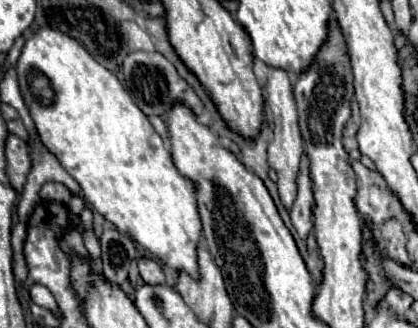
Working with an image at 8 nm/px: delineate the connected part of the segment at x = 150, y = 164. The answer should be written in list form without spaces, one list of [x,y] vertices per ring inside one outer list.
[[[39,27],[23,45],[17,61],[17,77],[23,101],[35,121],[41,143],[61,163],[61,167],[79,183],[85,199],[119,231],[135,237],[149,253],[173,269],[185,269],[197,277],[197,245],[201,241],[201,219],[197,213],[195,187],[181,177],[165,151],[163,139],[155,133],[147,115],[133,103],[129,91],[119,79],[99,65],[89,51],[69,35],[51,27]]]

